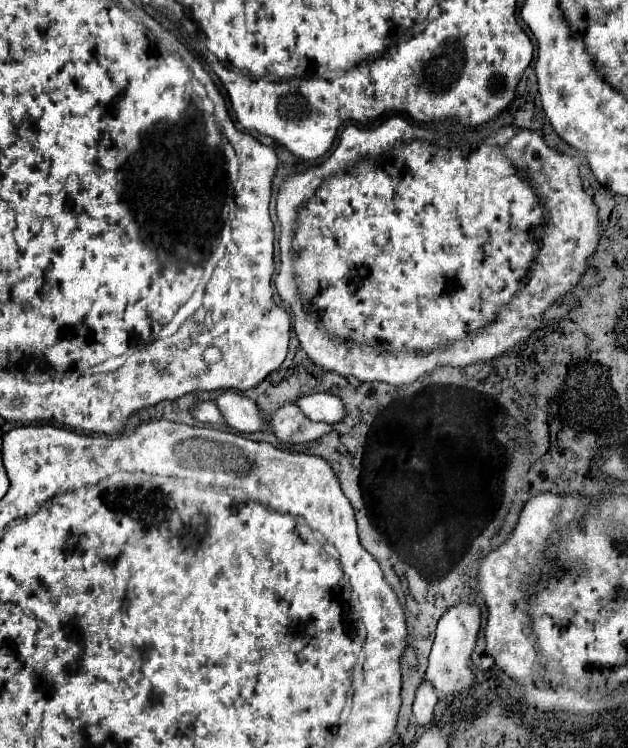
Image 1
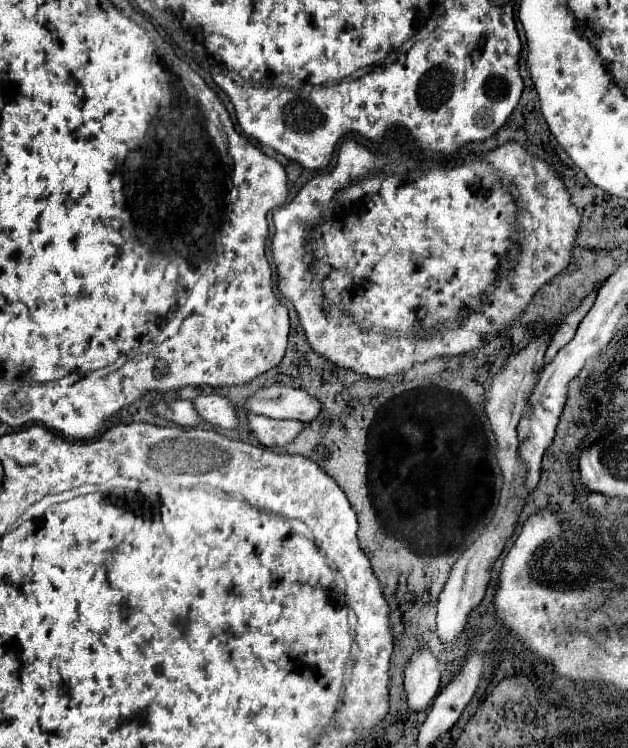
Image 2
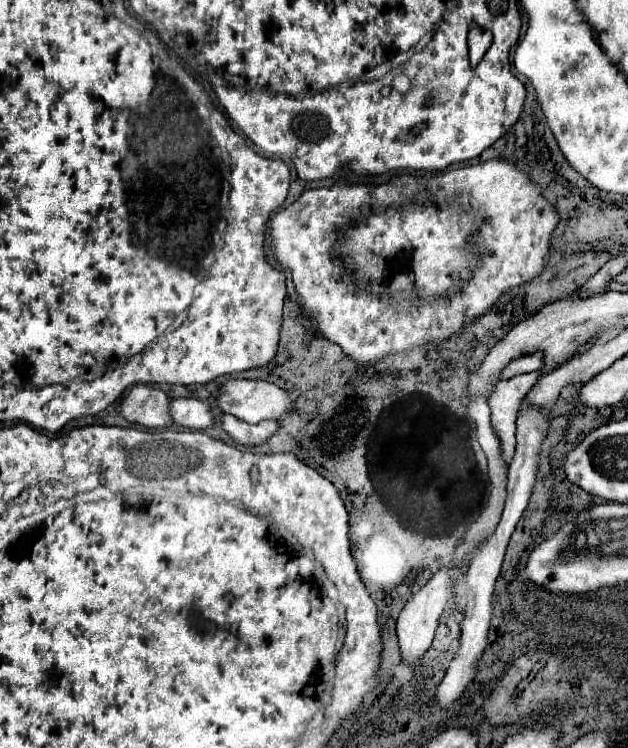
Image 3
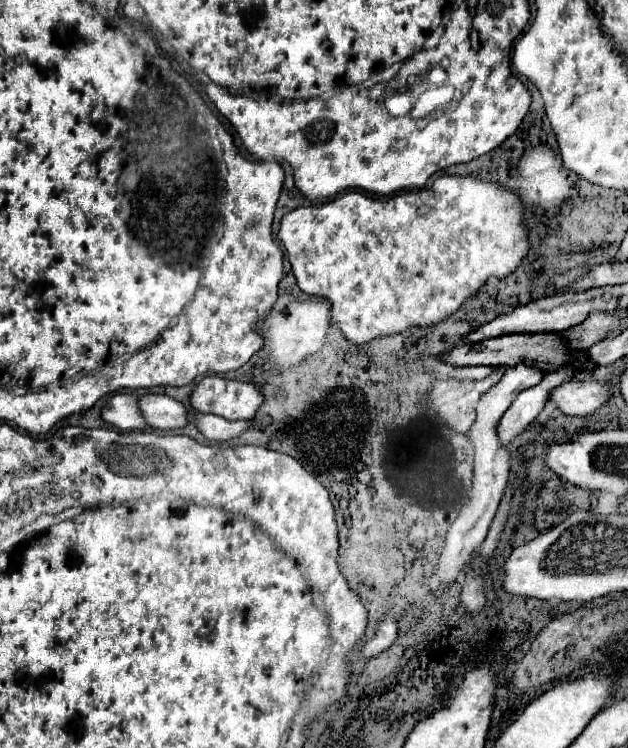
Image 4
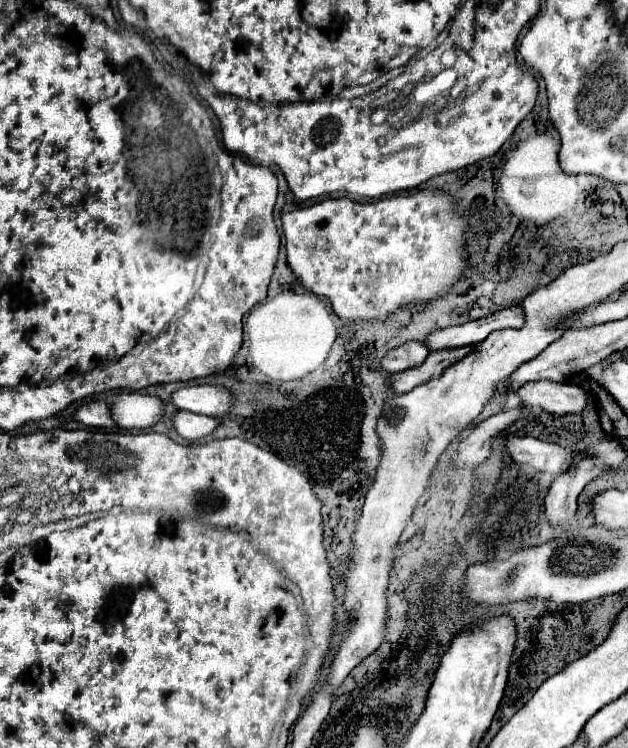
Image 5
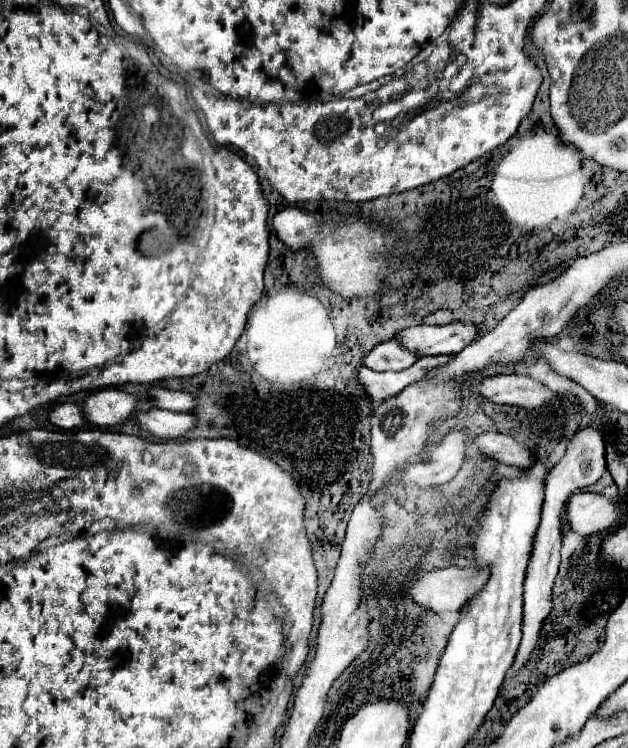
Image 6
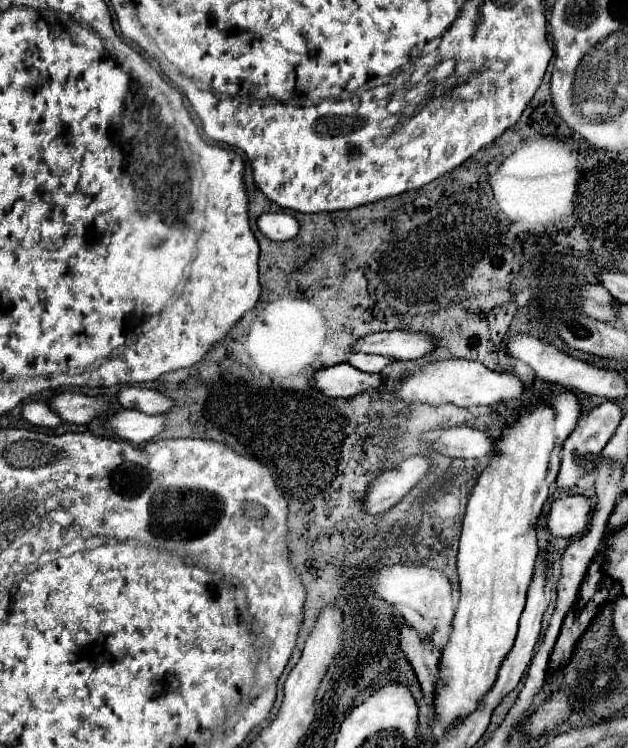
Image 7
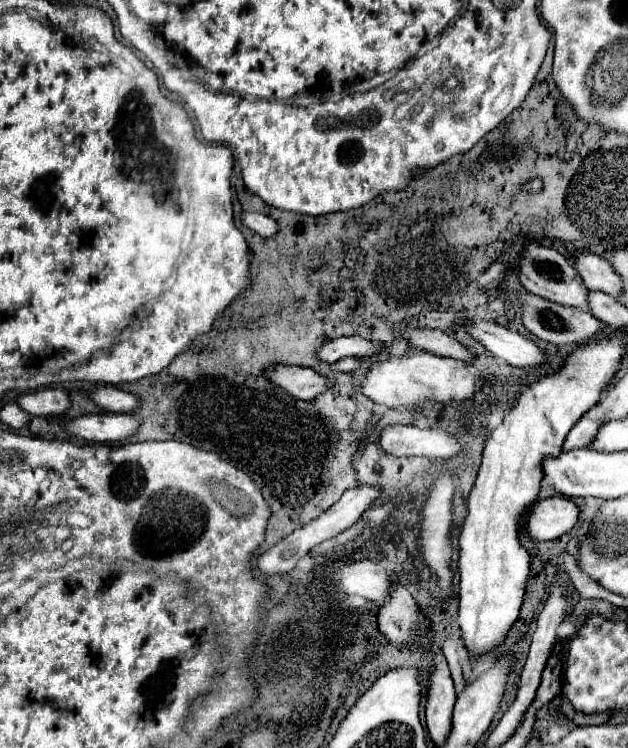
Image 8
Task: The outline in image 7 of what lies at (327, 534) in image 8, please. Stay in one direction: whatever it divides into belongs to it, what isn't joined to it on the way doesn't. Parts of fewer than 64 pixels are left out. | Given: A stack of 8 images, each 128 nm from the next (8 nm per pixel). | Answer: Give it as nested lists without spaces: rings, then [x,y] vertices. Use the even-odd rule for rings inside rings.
[[[412,456],[404,460],[400,466],[382,472],[378,478],[374,478],[366,490],[364,498],[364,510],[368,514],[380,514],[394,506],[402,496],[408,494],[408,490],[422,480],[426,474],[430,462],[424,456]]]

